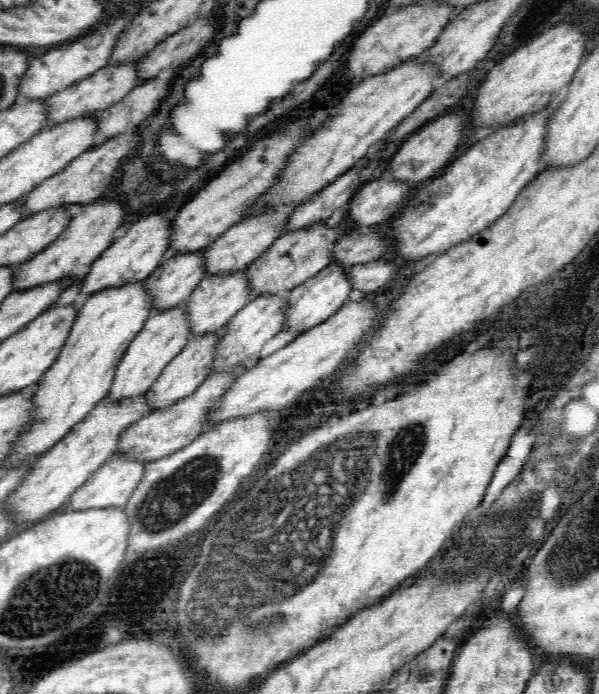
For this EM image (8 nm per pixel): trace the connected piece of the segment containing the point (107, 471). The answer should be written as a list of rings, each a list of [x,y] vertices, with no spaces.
[[[113,454],[88,480],[77,488],[67,501],[68,510],[92,510],[92,508],[125,507],[141,481],[145,463],[125,454]]]

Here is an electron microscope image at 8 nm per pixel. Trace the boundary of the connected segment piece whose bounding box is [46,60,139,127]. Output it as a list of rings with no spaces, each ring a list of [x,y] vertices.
[[[139,60],[120,62],[120,64],[106,64],[104,68],[96,70],[92,76],[86,76],[84,80],[76,80],[72,86],[64,88],[47,100],[46,126],[56,126],[68,120],[74,120],[76,116],[88,116],[96,114],[100,110],[110,108],[112,104],[122,100],[132,88],[139,84],[137,81],[137,66]]]

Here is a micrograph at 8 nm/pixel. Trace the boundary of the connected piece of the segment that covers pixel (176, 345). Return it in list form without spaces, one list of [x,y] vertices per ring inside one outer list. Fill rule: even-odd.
[[[180,304],[178,308],[164,308],[162,312],[151,314],[120,359],[112,386],[105,398],[118,402],[124,398],[136,398],[136,396],[146,394],[164,367],[188,343],[190,329],[184,304]]]

